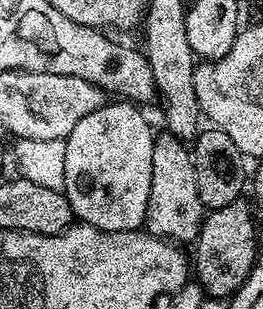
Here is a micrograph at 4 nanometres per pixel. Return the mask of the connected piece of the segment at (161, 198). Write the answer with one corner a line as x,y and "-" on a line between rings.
166,133
155,134
152,153
152,189
148,197
145,230
171,240
197,238
204,218
204,208
196,189
196,173
191,152
179,140

